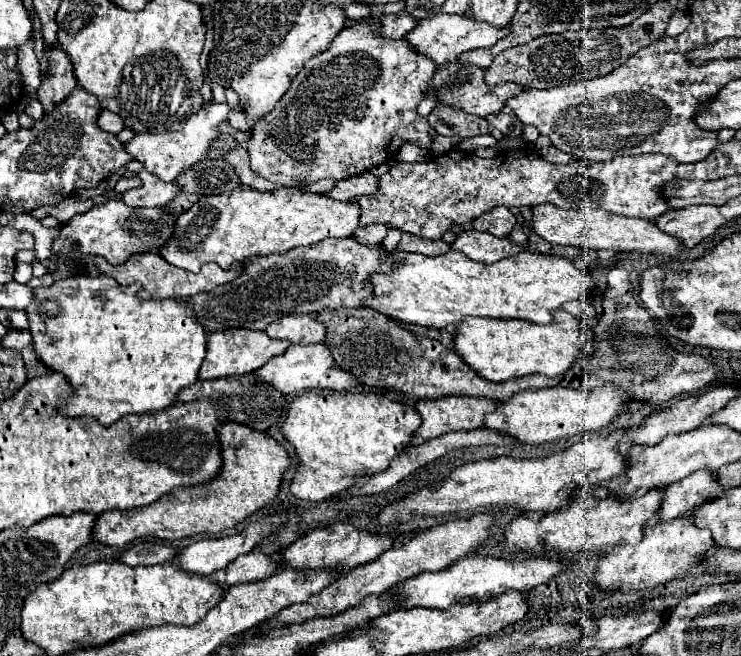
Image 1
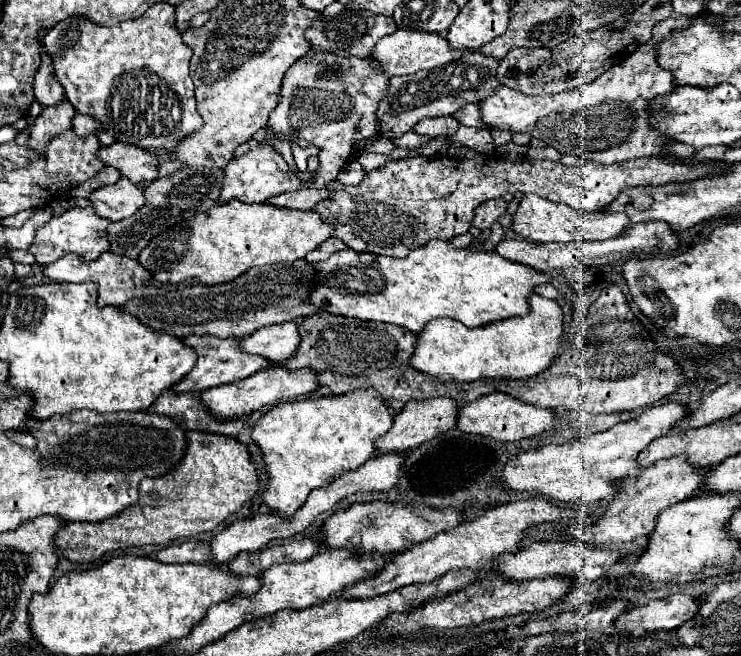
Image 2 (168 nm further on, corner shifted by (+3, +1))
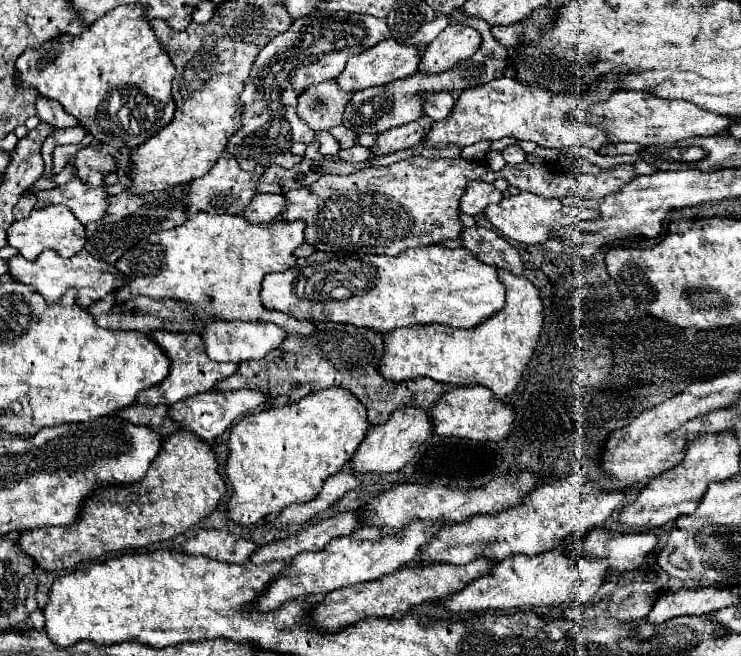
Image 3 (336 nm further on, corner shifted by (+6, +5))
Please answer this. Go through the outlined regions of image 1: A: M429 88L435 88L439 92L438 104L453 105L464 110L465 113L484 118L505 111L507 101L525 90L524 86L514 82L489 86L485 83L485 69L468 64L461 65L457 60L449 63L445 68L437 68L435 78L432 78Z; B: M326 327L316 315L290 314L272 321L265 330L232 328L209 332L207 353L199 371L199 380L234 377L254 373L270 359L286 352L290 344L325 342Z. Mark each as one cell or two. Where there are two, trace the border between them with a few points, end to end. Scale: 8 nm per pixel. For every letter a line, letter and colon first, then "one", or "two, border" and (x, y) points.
A: one
B: two, border (265, 330), (274, 338), (285, 338), (291, 343)

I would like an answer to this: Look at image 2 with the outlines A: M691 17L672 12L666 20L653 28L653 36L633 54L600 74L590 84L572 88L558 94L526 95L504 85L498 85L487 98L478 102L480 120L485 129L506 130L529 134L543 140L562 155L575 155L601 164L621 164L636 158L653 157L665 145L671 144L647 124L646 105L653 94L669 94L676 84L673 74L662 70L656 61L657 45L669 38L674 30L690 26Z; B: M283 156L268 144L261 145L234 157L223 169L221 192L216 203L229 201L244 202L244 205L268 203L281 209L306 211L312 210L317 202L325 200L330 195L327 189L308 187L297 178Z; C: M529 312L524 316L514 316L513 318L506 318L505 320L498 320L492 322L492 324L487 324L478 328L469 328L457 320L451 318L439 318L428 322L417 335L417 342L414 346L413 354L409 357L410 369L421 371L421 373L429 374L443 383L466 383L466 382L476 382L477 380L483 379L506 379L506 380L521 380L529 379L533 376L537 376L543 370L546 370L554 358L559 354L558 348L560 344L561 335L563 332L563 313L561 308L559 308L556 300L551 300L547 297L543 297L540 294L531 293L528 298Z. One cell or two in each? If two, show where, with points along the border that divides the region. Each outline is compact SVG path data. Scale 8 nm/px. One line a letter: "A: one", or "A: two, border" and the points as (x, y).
A: one
B: two, border (305, 185), (299, 189), (290, 189), (273, 195), (267, 202)
C: one

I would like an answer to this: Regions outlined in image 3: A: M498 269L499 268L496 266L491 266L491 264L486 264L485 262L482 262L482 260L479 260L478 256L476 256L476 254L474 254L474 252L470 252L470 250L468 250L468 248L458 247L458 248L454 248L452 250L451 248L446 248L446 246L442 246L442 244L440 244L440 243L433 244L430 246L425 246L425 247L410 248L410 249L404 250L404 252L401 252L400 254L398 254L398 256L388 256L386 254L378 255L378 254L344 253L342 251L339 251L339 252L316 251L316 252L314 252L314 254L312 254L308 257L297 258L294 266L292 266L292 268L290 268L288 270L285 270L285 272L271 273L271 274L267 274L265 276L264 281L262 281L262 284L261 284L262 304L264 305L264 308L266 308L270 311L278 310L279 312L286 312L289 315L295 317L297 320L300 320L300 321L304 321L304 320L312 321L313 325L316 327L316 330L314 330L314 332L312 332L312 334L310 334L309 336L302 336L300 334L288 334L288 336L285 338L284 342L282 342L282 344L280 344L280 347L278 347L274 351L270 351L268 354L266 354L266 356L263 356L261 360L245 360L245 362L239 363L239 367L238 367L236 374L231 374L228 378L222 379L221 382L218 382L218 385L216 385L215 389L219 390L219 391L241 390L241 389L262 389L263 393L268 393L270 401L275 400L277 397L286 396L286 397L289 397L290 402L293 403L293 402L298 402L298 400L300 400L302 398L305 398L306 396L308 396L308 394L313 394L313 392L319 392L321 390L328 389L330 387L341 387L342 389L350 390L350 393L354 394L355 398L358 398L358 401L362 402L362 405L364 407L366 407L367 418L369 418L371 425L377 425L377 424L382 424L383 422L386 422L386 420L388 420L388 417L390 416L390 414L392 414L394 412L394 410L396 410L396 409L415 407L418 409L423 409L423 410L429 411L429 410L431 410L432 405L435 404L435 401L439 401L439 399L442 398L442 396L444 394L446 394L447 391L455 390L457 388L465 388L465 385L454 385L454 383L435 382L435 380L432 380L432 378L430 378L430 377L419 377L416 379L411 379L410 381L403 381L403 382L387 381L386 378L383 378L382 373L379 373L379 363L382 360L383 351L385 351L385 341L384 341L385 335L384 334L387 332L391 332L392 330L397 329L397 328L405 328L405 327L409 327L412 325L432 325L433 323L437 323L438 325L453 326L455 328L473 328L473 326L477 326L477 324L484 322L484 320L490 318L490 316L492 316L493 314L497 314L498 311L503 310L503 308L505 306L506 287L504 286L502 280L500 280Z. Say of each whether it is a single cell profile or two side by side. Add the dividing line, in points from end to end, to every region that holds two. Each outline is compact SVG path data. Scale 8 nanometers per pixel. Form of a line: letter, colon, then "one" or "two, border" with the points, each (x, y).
A: two, border (312, 321), (333, 320), (346, 322), (370, 327), (383, 334)

